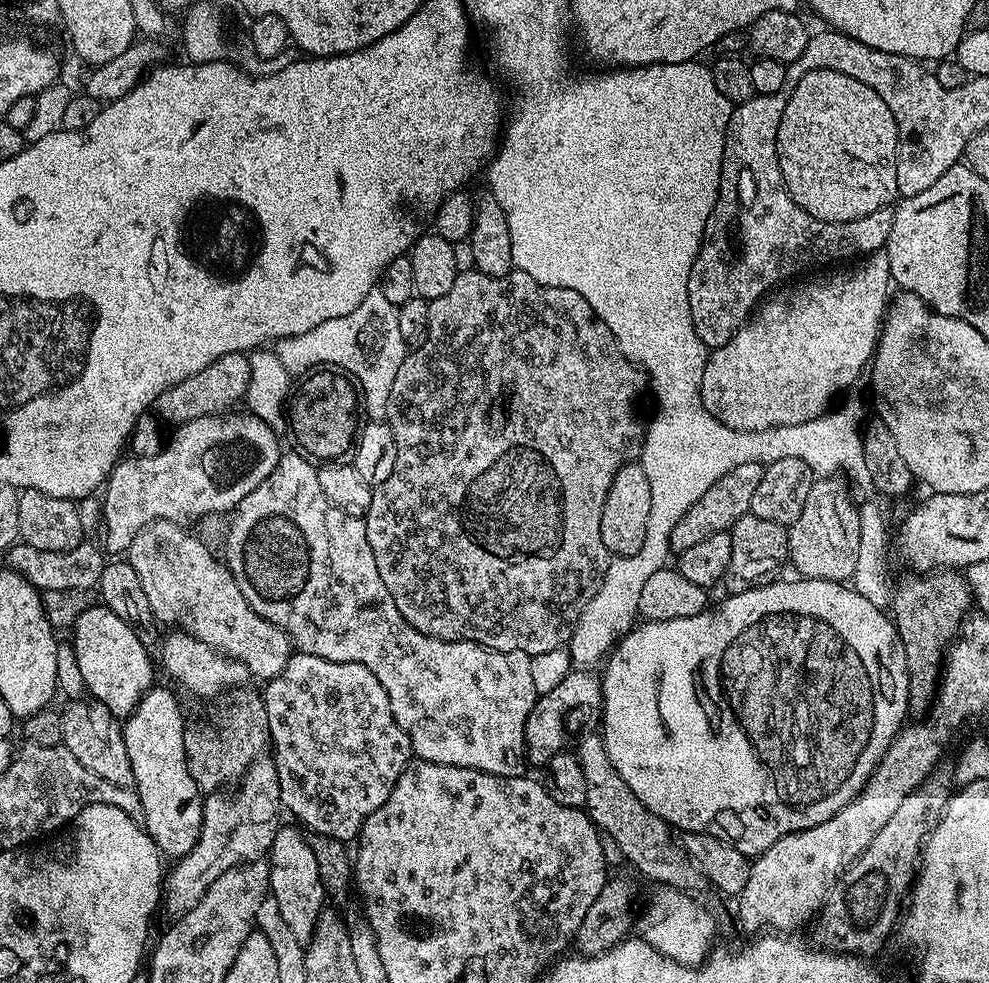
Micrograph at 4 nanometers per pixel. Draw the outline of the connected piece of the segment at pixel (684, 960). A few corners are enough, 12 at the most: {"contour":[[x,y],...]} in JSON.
{"contour":[[660,886],[638,936],[695,966],[713,947],[712,920],[691,895]]}

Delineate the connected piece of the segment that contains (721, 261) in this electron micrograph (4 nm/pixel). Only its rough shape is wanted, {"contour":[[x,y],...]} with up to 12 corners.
{"contour":[[788,95],[733,107],[688,283],[726,346],[811,264],[881,251],[891,207],[836,223],[794,202],[777,151]]}

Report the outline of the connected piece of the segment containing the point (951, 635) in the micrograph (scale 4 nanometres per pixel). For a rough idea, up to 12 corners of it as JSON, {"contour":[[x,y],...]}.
{"contour":[[960,570],[909,577],[890,615],[908,663],[908,711],[935,705],[972,589]]}

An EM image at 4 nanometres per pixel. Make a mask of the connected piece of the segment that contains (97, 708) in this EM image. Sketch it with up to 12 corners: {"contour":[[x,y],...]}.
{"contour":[[101,700],[62,712],[64,747],[98,778],[133,787],[124,729]]}

